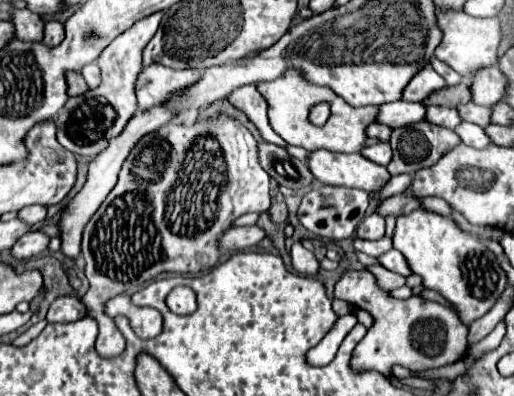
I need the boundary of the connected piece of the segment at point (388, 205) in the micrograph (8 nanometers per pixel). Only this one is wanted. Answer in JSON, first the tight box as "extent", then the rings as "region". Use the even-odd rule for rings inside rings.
{"extent":[377,193,419,217],"region":[[[401,193],[401,195],[393,195],[393,197],[385,199],[385,201],[381,201],[377,213],[381,213],[383,217],[387,217],[387,215],[401,217],[401,215],[407,215],[407,213],[411,213],[415,209],[419,209],[419,201],[409,197],[407,193]]]}

